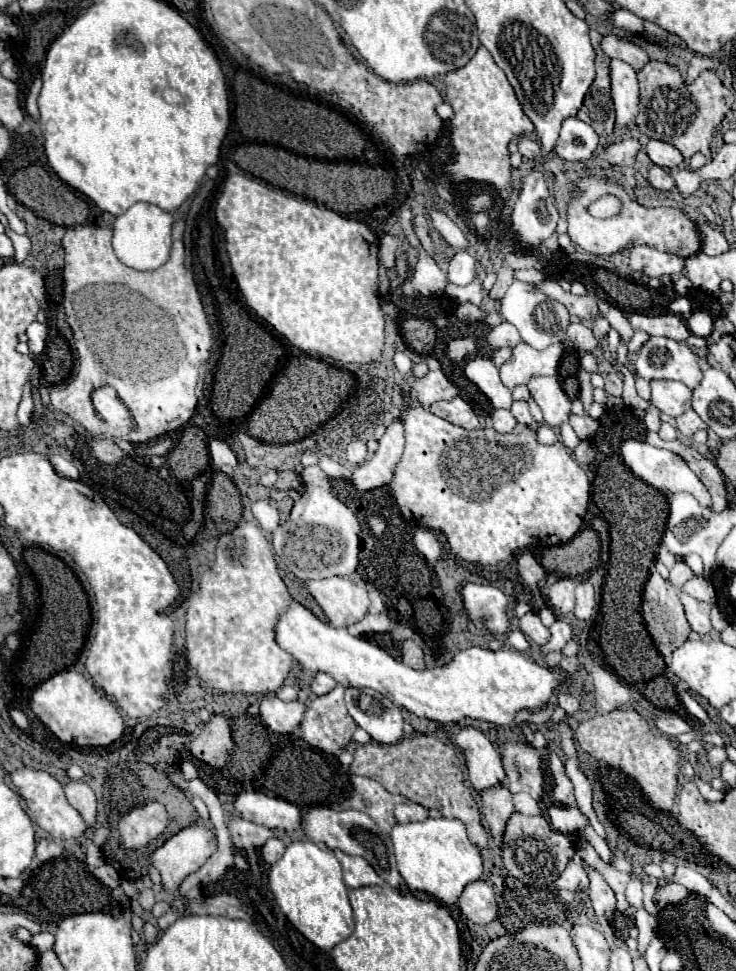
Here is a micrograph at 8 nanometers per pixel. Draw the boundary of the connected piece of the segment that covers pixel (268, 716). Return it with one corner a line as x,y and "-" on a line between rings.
268,693
260,703
262,721
274,731
288,735
296,731
304,719
306,705
300,701
282,701
274,693

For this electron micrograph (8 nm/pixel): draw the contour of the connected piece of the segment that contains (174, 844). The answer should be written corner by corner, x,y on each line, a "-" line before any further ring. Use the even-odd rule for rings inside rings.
190,825
170,837
152,853
152,865
162,877
166,891
176,891
182,879
200,869
216,851
214,833
204,825

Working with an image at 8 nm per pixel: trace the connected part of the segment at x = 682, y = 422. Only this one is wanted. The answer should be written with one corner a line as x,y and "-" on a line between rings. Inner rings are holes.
694,409
686,411
684,415
680,415
680,417
676,419
676,425
678,425
678,431
680,431
684,437
688,437
688,439
690,439
696,431
708,429
708,425
698,417
698,413
696,413

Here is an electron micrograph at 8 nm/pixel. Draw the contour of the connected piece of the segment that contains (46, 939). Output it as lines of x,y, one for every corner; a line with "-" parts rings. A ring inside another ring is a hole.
46,931
36,933
36,935
32,935
30,945
32,945
32,947
36,947
36,951
38,951
38,953
44,953
44,951
52,949
54,945
54,935
52,935
52,933
46,933

